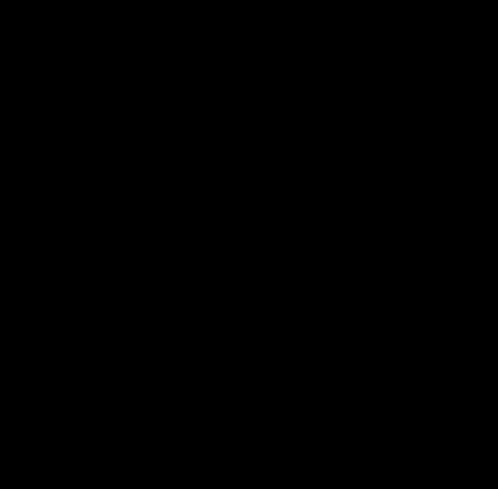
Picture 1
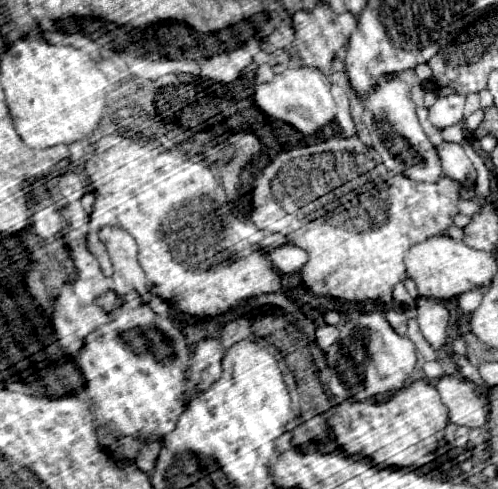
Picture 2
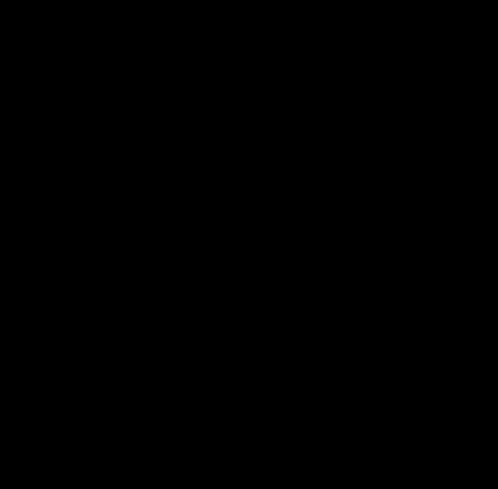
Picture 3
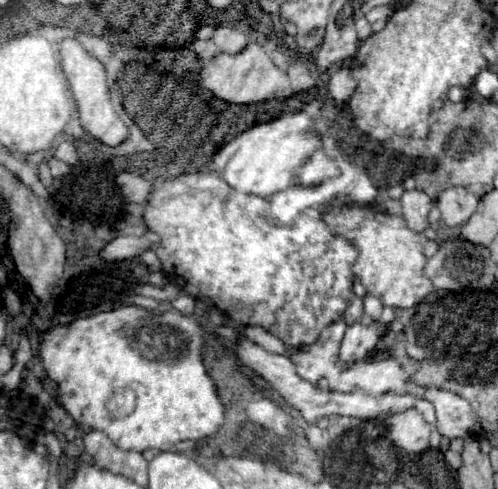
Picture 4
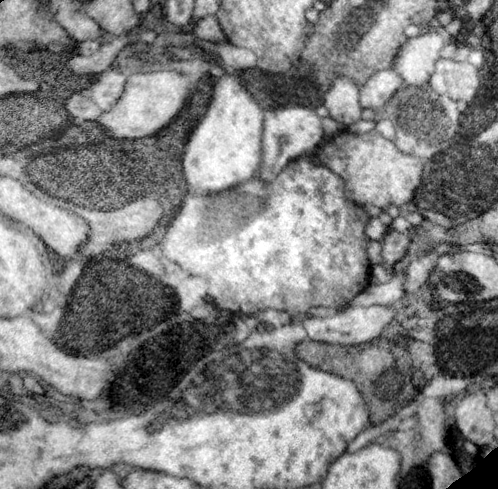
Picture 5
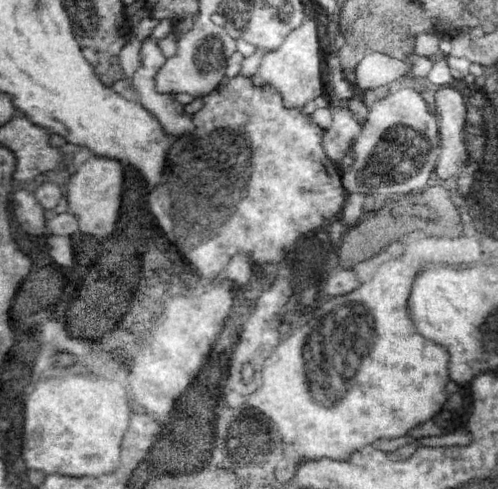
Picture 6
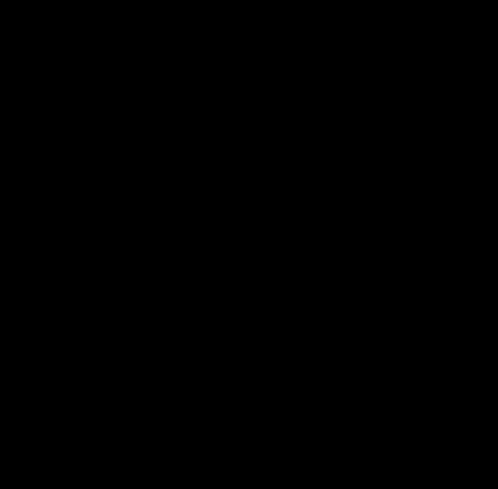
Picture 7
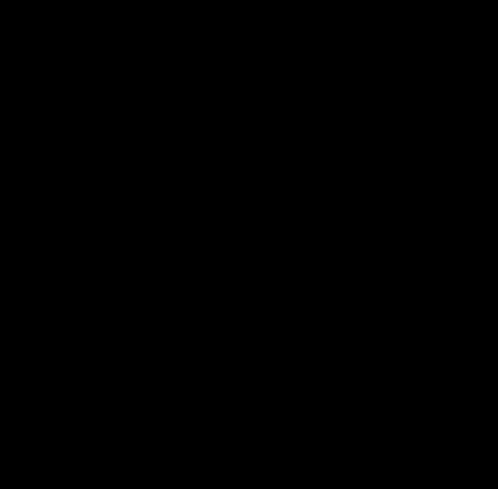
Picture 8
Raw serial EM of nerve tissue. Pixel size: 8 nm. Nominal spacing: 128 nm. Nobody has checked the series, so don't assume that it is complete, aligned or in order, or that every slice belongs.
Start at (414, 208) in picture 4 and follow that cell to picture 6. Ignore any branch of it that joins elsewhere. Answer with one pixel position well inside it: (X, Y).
(202, 55)

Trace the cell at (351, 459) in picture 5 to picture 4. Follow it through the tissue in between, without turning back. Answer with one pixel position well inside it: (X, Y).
(178, 484)

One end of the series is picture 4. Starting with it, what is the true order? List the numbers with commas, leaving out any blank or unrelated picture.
4, 5, 6, 2

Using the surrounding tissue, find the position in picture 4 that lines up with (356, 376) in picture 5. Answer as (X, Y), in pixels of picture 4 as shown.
(244, 407)

